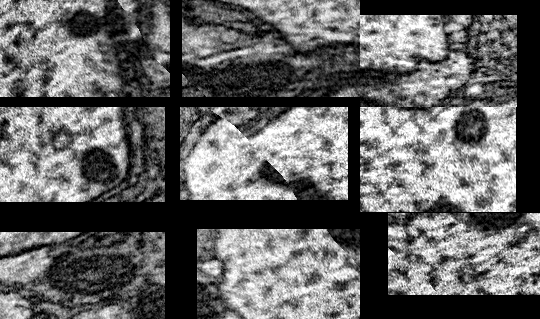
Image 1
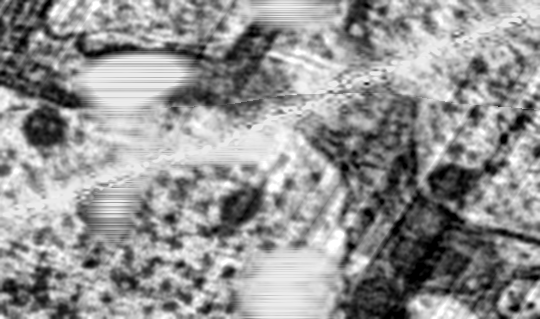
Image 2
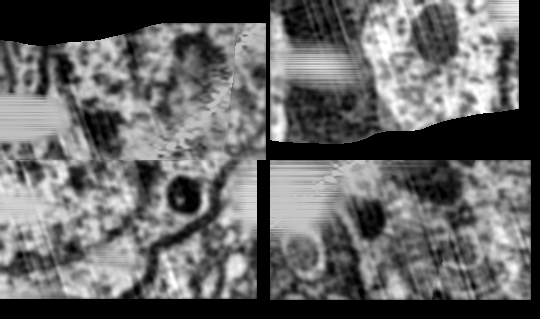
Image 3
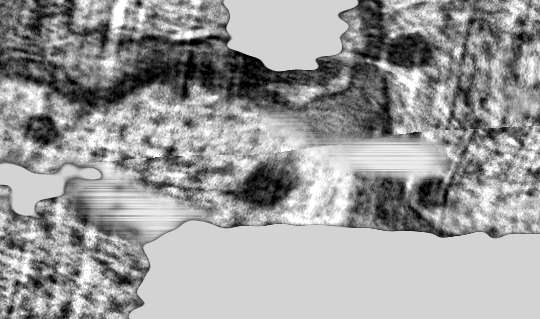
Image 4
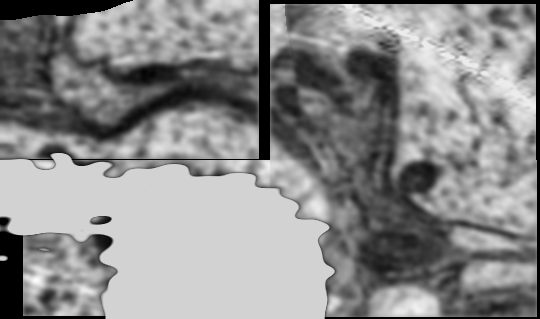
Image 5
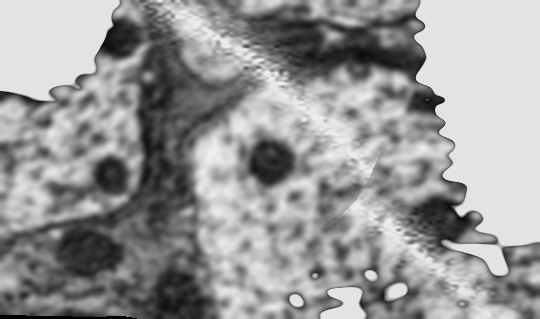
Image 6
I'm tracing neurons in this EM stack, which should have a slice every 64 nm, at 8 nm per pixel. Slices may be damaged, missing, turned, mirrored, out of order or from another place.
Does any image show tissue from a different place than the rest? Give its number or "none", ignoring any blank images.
3

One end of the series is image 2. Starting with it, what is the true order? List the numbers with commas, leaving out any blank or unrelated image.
2, 5, 1, 4, 6

